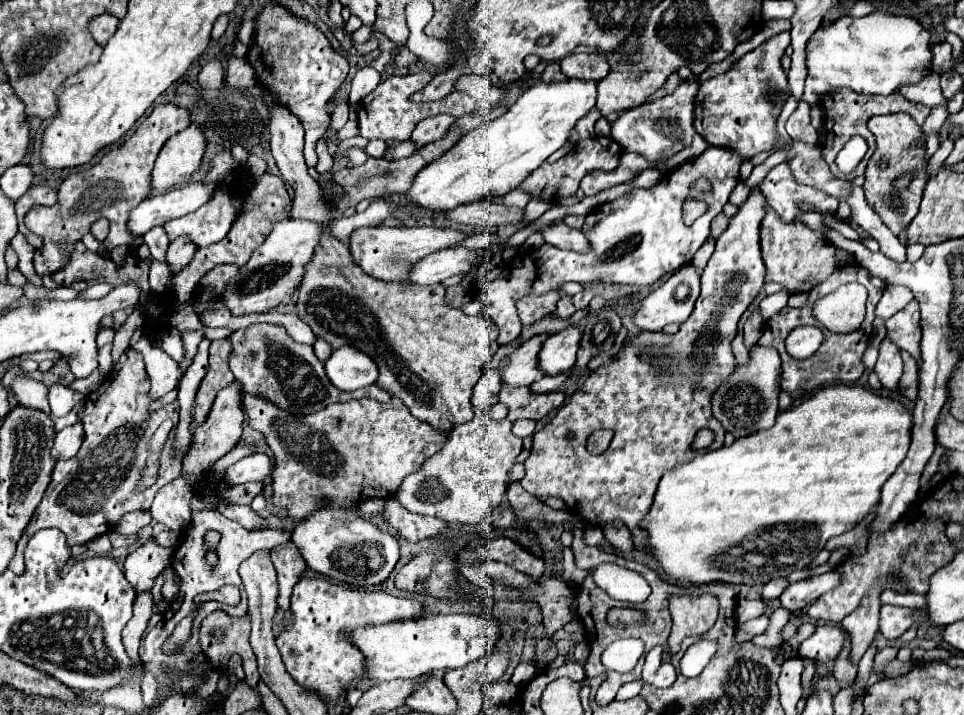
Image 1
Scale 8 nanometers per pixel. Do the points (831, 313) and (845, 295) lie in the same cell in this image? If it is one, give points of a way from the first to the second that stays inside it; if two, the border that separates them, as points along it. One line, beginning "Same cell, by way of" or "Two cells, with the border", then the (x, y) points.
Same cell, by way of (835, 303)

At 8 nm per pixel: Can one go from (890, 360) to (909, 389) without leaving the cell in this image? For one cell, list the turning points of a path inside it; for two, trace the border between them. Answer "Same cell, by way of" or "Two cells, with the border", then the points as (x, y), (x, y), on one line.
Two cells, with the border (899, 393), (899, 383), (903, 374), (903, 358), (901, 357), (901, 350)

